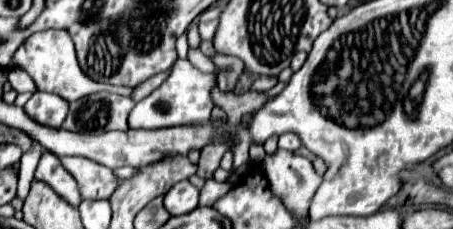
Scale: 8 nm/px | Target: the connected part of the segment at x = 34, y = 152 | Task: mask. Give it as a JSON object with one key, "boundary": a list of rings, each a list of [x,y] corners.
{"boundary":[[[35,140],[31,142],[31,148],[23,152],[21,156],[21,172],[19,172],[19,188],[17,188],[17,198],[25,201],[29,194],[31,178],[33,178],[33,168],[37,166],[37,160],[41,156],[43,148]]]}

